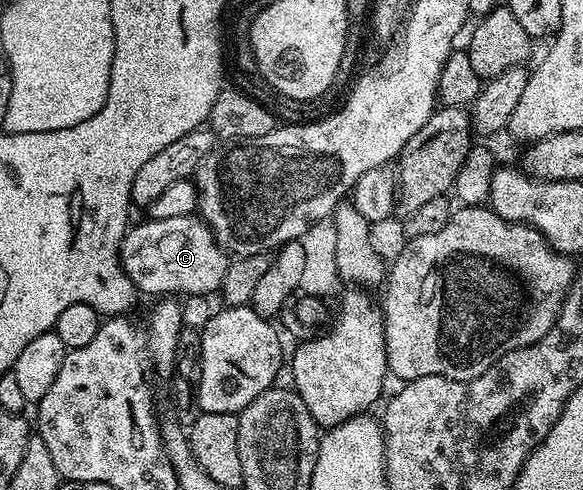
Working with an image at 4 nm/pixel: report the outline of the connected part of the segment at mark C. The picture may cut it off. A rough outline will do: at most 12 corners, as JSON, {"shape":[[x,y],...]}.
{"shape":[[200,216],[121,241],[142,294],[213,295],[230,258]]}

